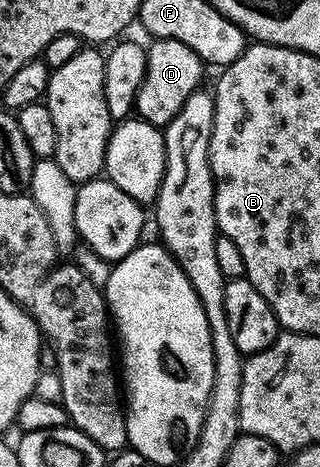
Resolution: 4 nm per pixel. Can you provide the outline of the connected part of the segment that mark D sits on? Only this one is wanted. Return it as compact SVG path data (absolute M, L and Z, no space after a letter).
M156 38L147 46L147 67L145 80L141 80L141 88L137 92L134 113L143 121L160 128L168 124L182 110L182 105L189 96L200 89L204 84L203 70L205 64L189 48L189 44L181 44L181 40L172 38Z

